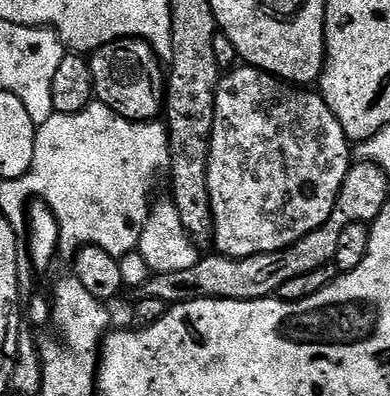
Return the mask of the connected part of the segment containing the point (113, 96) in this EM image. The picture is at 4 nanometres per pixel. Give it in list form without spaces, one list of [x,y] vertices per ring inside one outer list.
[[[137,37],[111,41],[91,54],[95,100],[127,121],[154,121],[161,116],[166,96],[166,69],[154,50]]]

